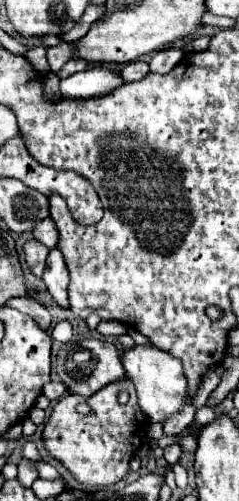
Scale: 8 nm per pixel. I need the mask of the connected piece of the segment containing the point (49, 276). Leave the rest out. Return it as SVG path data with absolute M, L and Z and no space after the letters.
M54 247L50 249L48 261L46 261L46 271L44 271L44 283L50 291L50 295L54 297L54 301L62 307L68 307L68 295L66 295L66 287L68 287L68 269L64 263L62 253Z

